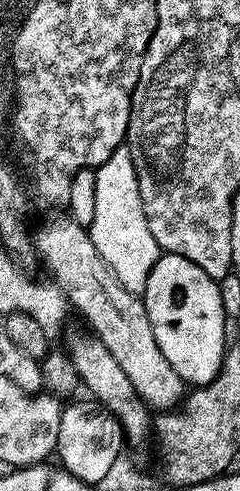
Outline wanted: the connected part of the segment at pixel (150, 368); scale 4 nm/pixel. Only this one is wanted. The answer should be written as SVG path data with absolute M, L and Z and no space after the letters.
M67 214L48 219L34 231L34 251L44 262L60 292L69 304L89 323L91 334L114 353L114 361L122 365L122 373L130 377L130 385L152 409L172 409L185 398L186 384L174 373L170 361L162 357L158 341L154 341L154 329L150 329L150 317L140 295L131 295L112 275L102 261L98 249L94 249L91 234L79 227Z

